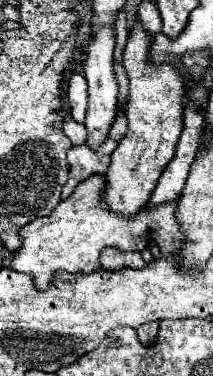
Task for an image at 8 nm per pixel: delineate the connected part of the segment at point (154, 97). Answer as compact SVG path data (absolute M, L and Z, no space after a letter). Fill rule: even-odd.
M135 18L129 40L123 52L123 66L129 76L129 98L127 98L127 122L129 130L111 154L111 164L107 170L107 192L103 200L113 212L135 214L149 202L151 192L165 166L171 162L181 130L183 130L183 102L185 100L185 80L169 64L153 64L149 58L149 48L155 36L145 32L139 18Z

